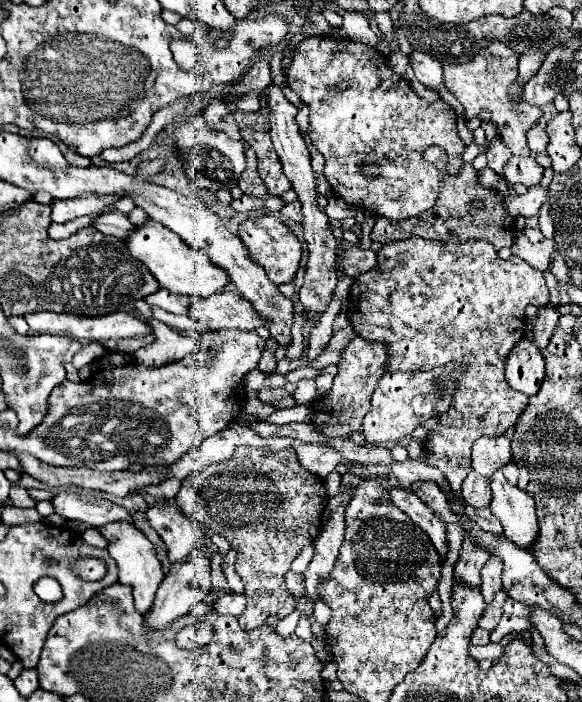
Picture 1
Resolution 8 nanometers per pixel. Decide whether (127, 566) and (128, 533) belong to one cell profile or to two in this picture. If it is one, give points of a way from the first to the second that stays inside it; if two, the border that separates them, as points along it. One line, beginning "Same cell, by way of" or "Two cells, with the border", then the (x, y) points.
Same cell, by way of (132, 550)

